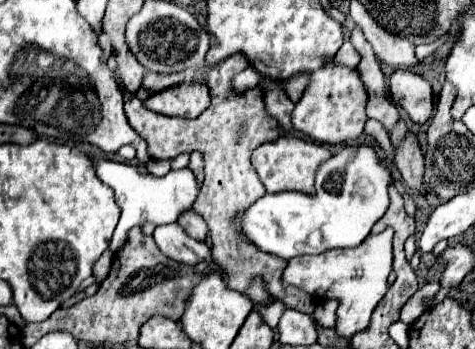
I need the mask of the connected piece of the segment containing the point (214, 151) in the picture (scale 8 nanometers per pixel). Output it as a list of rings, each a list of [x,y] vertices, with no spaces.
[[[235,53],[227,57],[225,61],[217,63],[209,71],[207,85],[211,91],[211,105],[197,119],[165,117],[165,115],[153,113],[145,109],[145,105],[137,97],[125,103],[125,115],[129,119],[129,125],[141,137],[147,139],[149,155],[153,159],[177,157],[179,153],[185,153],[185,151],[189,153],[203,151],[205,181],[203,181],[203,191],[199,193],[193,209],[199,215],[203,215],[203,219],[207,221],[211,229],[211,241],[213,241],[211,255],[217,269],[221,271],[221,277],[225,279],[225,285],[229,285],[229,289],[245,293],[245,289],[249,289],[249,283],[253,283],[259,277],[265,289],[288,308],[312,315],[316,304],[309,294],[295,287],[281,285],[281,273],[287,261],[273,257],[269,253],[263,253],[249,241],[243,241],[243,237],[227,221],[227,215],[235,215],[239,209],[249,207],[253,201],[265,195],[265,187],[251,165],[251,153],[261,143],[271,143],[271,141],[277,141],[279,137],[277,121],[265,111],[263,91],[255,87],[255,89],[245,91],[243,95],[237,95],[231,89],[233,75],[243,71],[247,65],[249,65],[247,57],[243,53]]]

